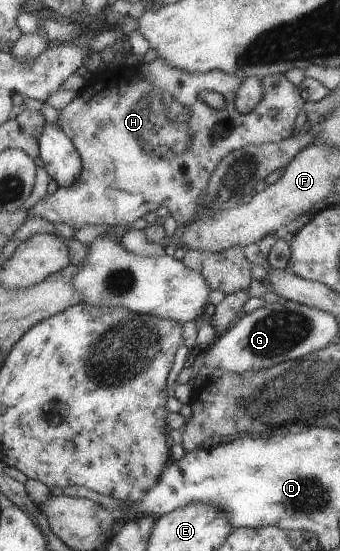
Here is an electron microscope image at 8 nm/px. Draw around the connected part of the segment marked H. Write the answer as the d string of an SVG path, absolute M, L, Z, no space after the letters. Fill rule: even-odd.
M158 57L149 64L141 65L140 67L142 70L134 79L133 74L123 74L123 72L129 72L129 68L127 68L127 70L125 70L125 68L123 68L123 70L121 70L122 68L118 68L115 72L111 72L111 74L108 74L107 71L103 71L96 78L88 80L82 89L76 92L75 98L73 98L69 104L65 104L65 106L57 112L58 127L63 131L63 134L68 135L73 146L76 147L76 150L79 152L83 170L78 181L73 182L69 188L58 186L53 194L46 193L35 206L31 206L31 208L27 210L28 218L39 216L39 218L43 218L43 220L47 220L47 222L51 224L67 224L67 226L70 226L72 229L79 226L99 226L101 224L105 224L105 226L130 227L137 218L141 218L144 214L147 214L147 212L155 211L156 208L162 206L165 210L167 209L169 215L174 218L177 224L185 225L189 220L197 218L195 216L197 210L199 210L197 202L200 201L200 196L204 192L205 186L208 185L209 178L212 176L212 173L215 172L216 166L219 164L221 158L225 157L225 154L248 144L258 145L266 142L283 141L284 138L289 137L295 132L295 129L299 127L304 108L304 100L301 98L297 86L287 80L285 75L268 75L267 77L261 78L261 86L264 86L263 96L254 106L253 110L249 110L249 112L245 113L238 111L235 106L236 93L240 90L240 86L244 82L243 79L237 78L236 75L227 74L219 70L209 70L195 74L195 72L179 70L179 68L175 66L169 66L165 63L165 60ZM203 90L221 94L225 100L224 107L214 109L209 107L202 100L199 100L198 94ZM274 108L277 109L276 115L274 117L268 116L268 111Z

